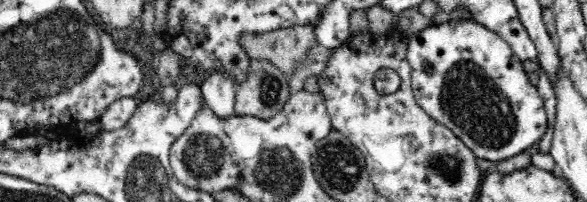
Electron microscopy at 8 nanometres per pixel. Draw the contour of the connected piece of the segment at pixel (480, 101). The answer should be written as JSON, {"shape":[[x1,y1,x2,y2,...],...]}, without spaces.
{"shape":[[449,20,428,27,409,40,412,88,417,103,437,122,449,127,469,149,491,162,511,158,531,147,543,135,547,116,538,86,531,84,522,59,512,46,479,21]]}

